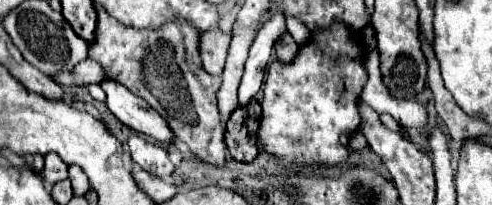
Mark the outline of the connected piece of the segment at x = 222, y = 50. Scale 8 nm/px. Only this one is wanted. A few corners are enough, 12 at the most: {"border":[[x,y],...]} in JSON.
{"border":[[210,29],[200,37],[202,69],[222,75],[230,35]]}

